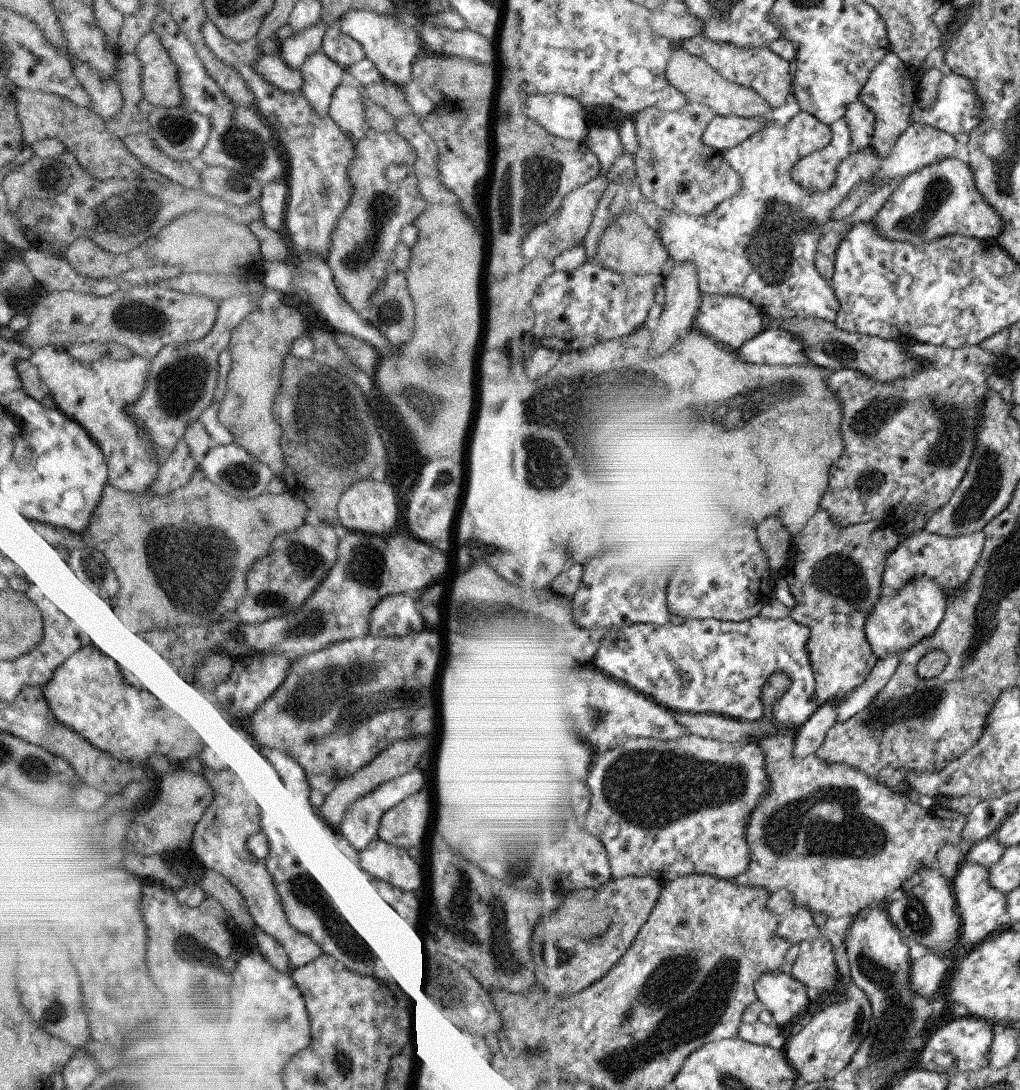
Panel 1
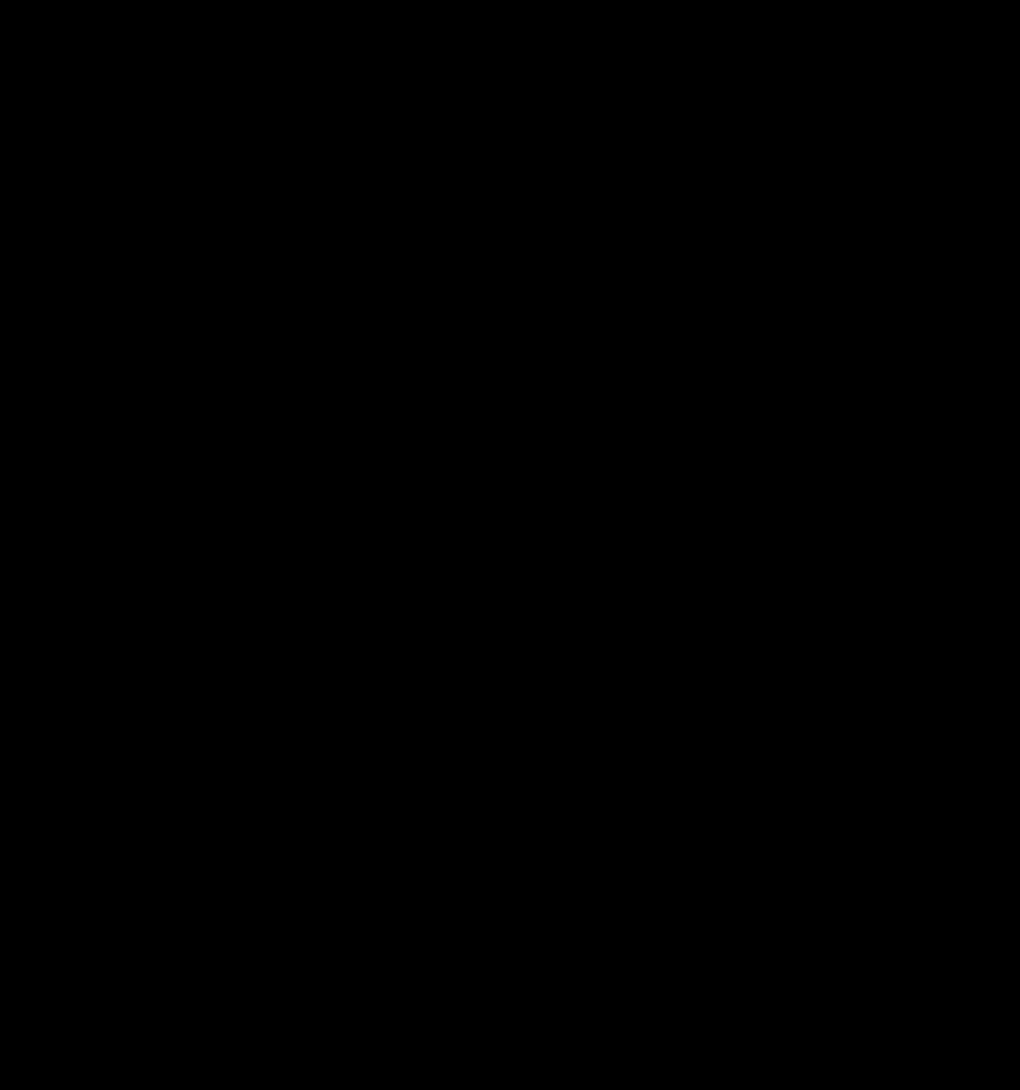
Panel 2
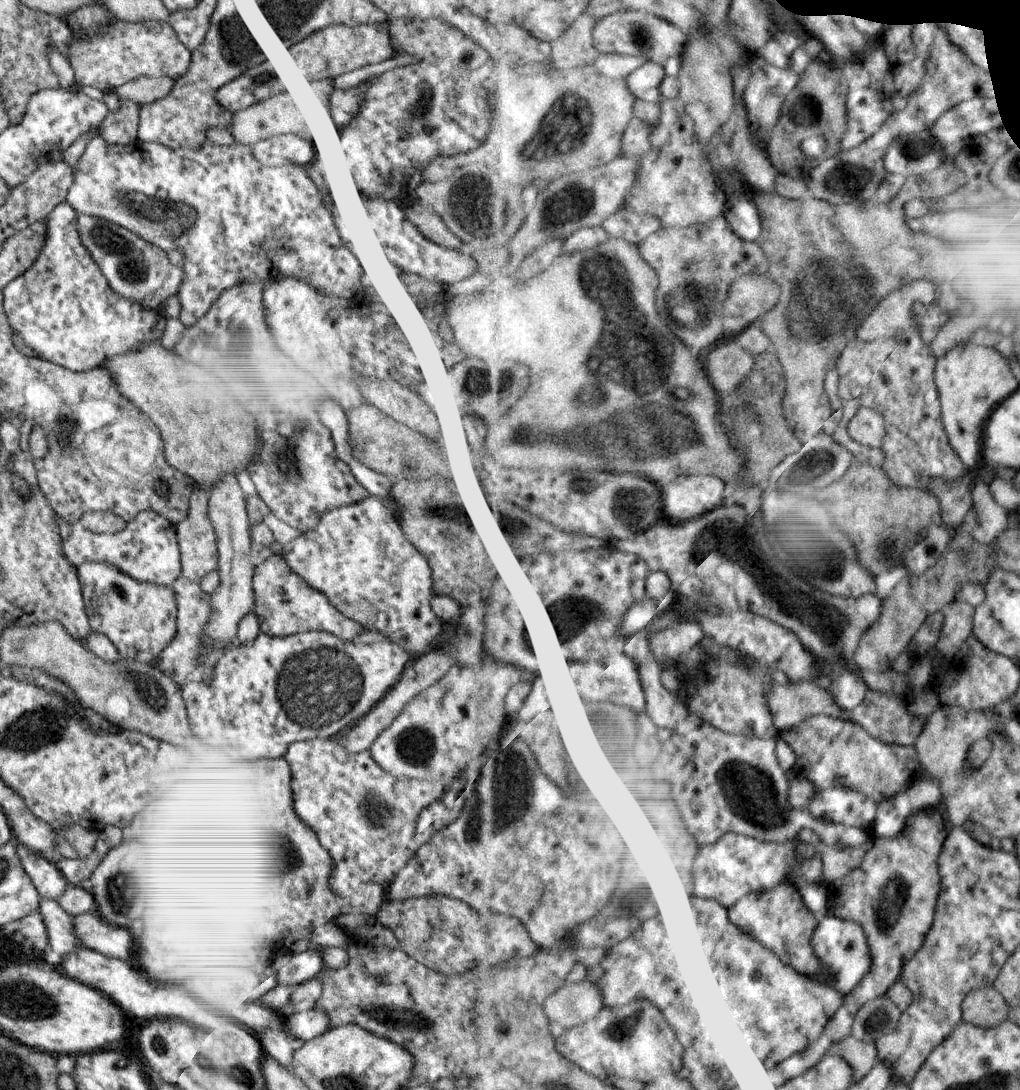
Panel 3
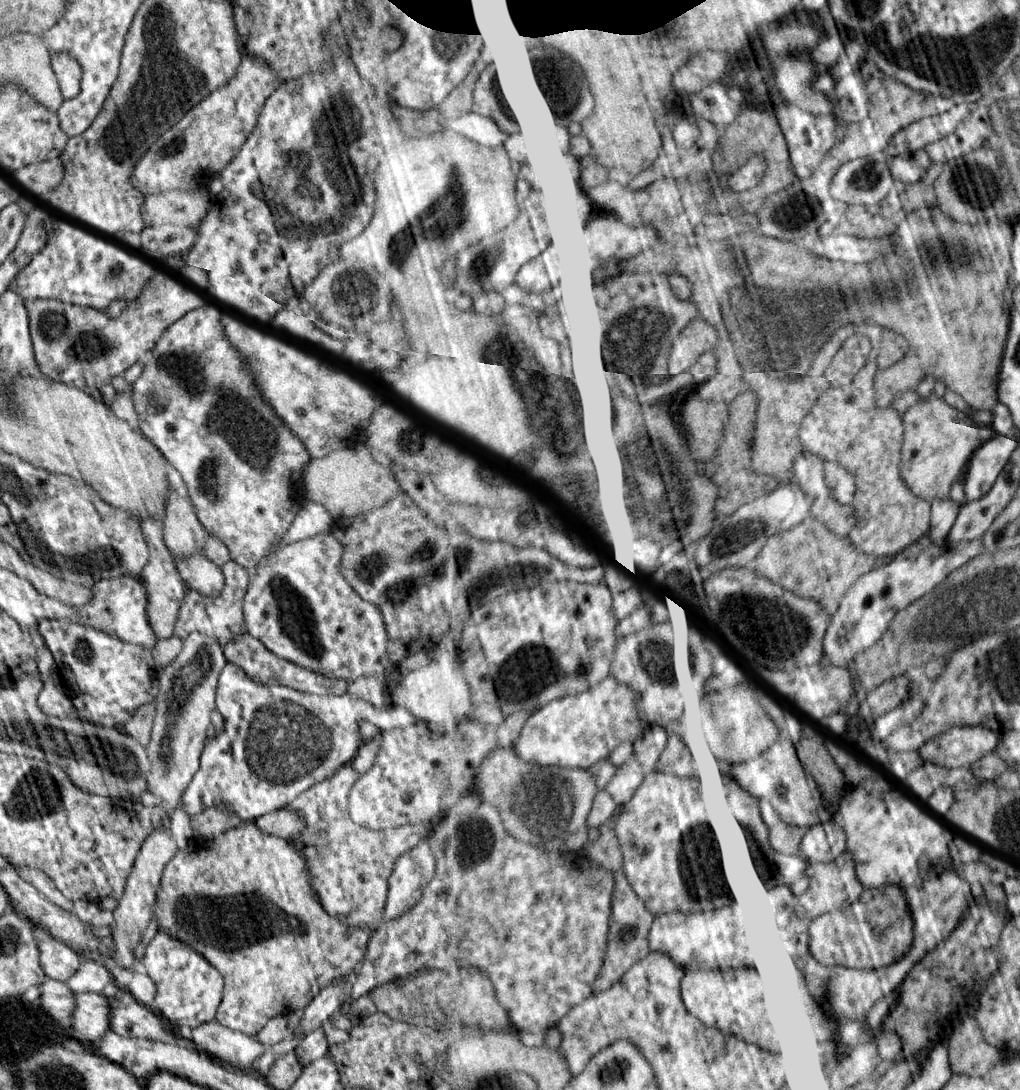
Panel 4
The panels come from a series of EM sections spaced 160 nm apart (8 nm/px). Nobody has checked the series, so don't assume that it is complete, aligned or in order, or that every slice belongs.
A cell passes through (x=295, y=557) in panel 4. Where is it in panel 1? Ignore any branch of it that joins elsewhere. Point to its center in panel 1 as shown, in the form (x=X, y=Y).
(x=622, y=588)

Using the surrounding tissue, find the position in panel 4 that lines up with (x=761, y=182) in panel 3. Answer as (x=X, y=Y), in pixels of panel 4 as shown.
(x=685, y=224)

